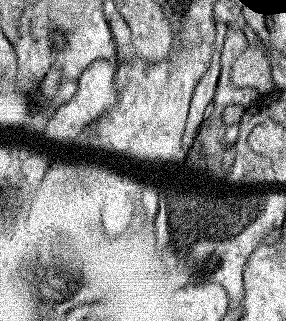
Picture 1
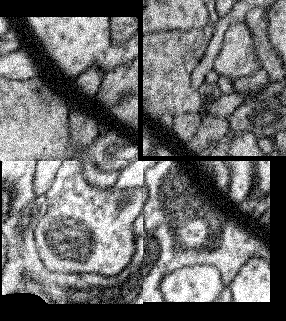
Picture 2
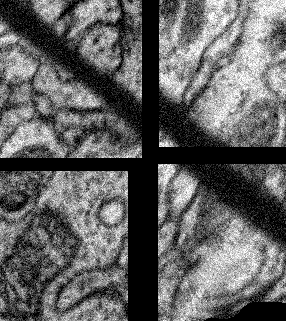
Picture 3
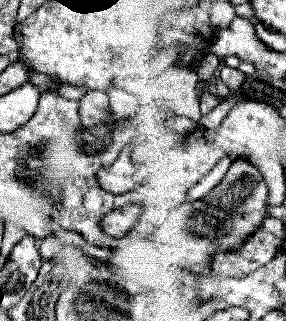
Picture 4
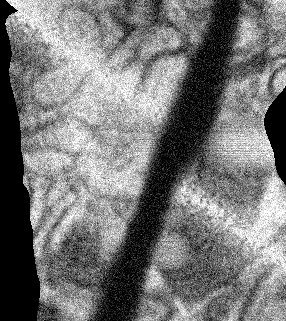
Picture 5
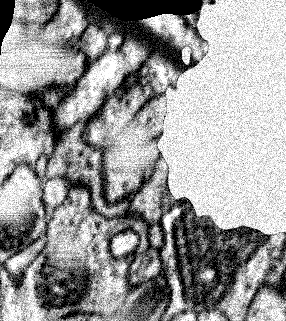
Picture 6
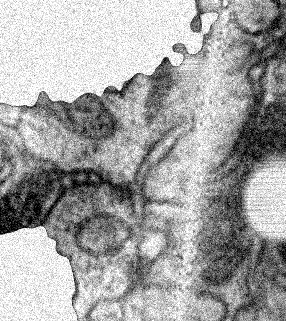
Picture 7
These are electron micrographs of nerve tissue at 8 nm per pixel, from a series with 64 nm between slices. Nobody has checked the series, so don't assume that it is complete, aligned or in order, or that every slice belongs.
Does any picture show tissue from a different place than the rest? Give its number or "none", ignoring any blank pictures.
none

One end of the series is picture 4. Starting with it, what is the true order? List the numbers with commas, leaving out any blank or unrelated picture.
4, 2, 6, 1, 3, 5, 7

